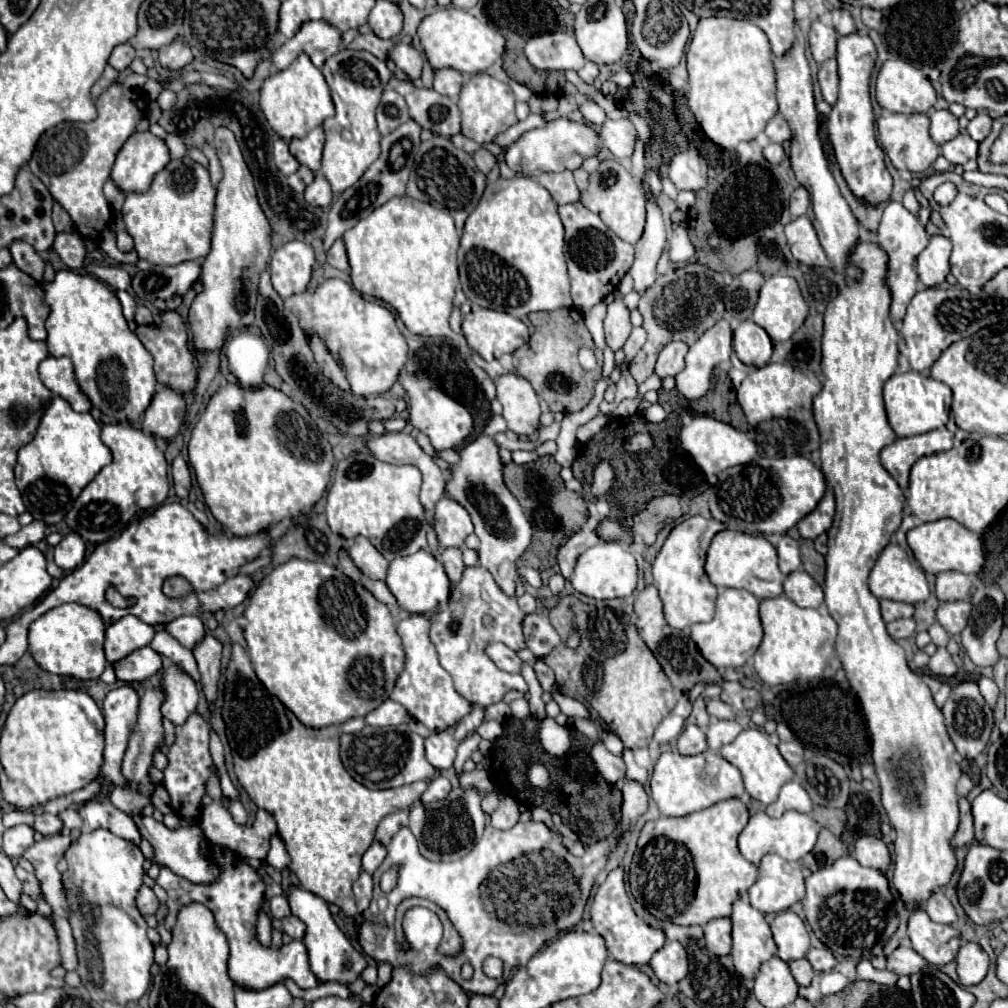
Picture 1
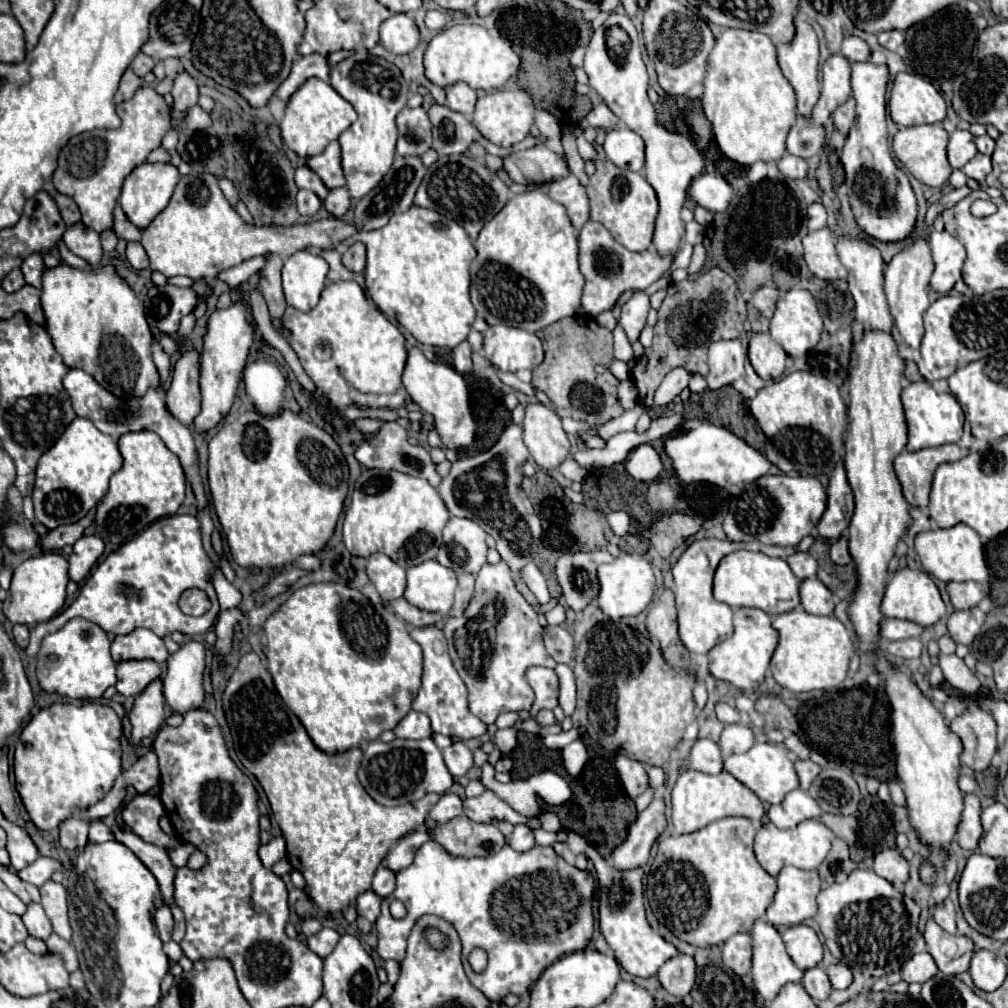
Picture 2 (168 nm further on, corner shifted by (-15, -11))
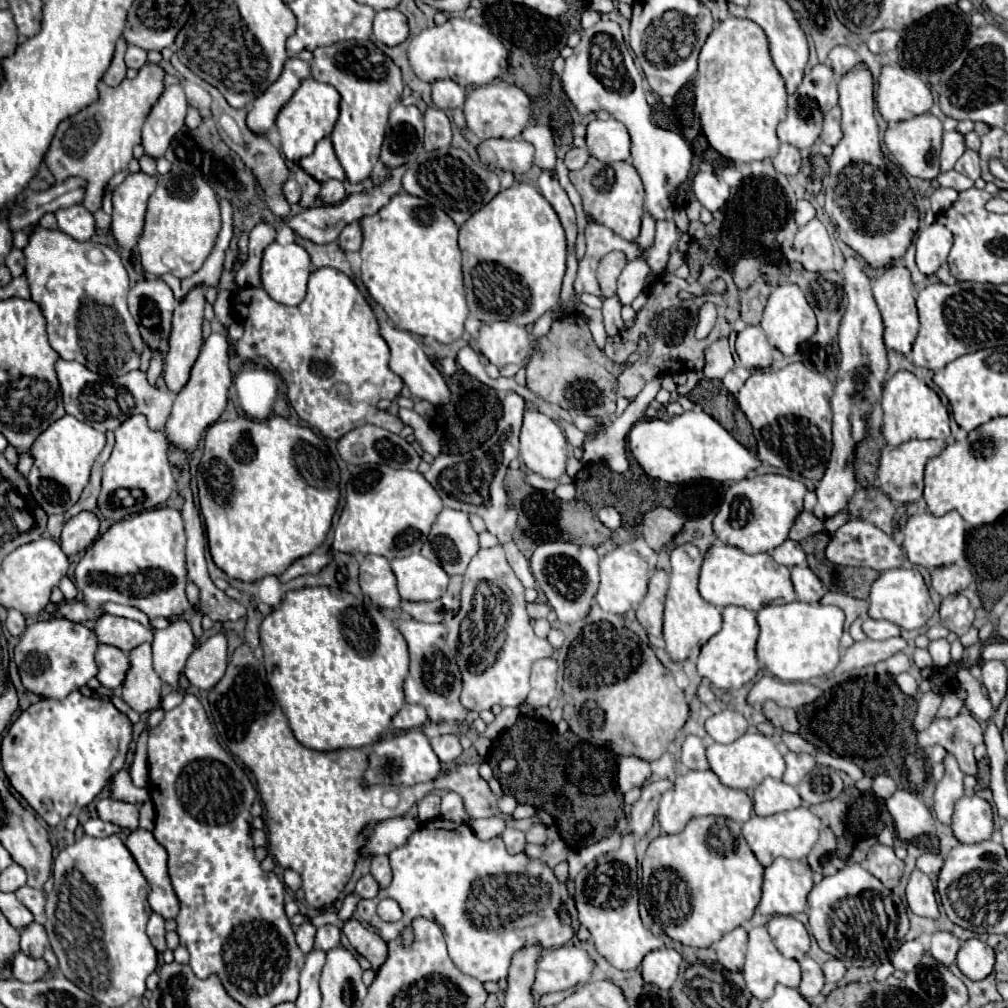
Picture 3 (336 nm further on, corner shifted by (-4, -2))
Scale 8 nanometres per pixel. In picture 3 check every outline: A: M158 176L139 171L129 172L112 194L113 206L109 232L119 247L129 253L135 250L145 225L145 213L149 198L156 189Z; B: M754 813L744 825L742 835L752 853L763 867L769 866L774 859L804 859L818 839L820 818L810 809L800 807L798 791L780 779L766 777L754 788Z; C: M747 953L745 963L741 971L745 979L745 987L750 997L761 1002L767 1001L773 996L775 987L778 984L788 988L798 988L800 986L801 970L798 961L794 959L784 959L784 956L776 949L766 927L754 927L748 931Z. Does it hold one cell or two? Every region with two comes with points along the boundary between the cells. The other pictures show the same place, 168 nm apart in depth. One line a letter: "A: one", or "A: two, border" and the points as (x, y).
A: one
B: two, border (799, 807), (767, 815), (756, 815)
C: one

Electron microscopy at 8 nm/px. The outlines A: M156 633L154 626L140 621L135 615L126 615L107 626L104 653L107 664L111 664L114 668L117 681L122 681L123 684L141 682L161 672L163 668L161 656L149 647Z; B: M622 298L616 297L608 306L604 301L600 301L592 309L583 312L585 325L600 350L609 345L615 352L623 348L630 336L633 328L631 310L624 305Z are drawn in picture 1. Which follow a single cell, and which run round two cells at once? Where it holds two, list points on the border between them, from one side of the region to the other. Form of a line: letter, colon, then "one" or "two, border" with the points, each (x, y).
A: two, border (148, 646), (136, 648), (111, 664)
B: two, border (607, 306), (602, 322), (604, 341), (607, 344)

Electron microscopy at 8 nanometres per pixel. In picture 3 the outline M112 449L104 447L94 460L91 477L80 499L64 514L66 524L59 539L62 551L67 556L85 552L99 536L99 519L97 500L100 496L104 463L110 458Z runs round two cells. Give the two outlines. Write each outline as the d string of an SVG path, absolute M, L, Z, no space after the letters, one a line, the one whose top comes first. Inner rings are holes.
M105 446L98 455L98 458L94 460L88 485L83 490L78 502L76 502L69 511L63 513L65 520L69 520L71 517L74 517L74 515L80 513L80 511L97 511L97 500L98 496L100 496L103 466L110 458L110 454L112 454L112 449L108 449L108 447Z
M85 510L67 520L59 539L62 551L67 556L85 552L99 536L99 519L98 511Z

